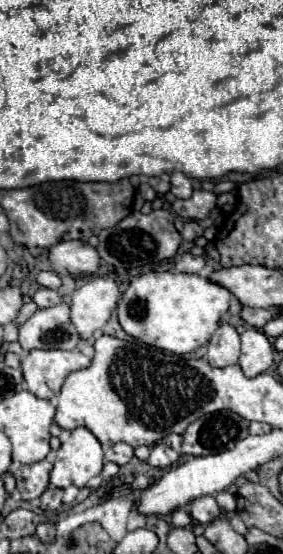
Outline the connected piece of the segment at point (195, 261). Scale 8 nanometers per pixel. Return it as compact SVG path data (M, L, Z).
M183 254L181 260L175 264L175 270L179 272L189 272L189 274L197 274L203 270L205 266L205 258L203 256L193 256L193 254Z

